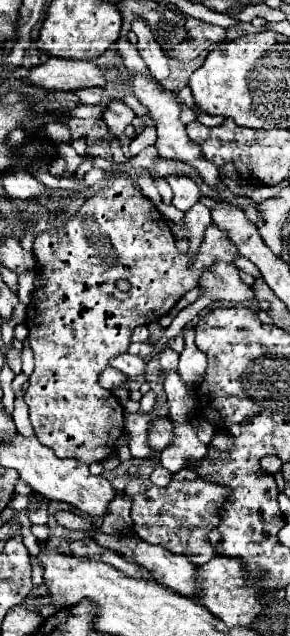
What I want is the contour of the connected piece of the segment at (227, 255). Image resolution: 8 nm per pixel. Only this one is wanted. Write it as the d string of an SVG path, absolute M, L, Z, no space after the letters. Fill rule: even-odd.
M118 172L110 176L104 188L86 196L84 204L62 228L38 234L32 252L38 260L38 272L44 276L44 286L34 290L26 310L26 326L30 330L28 344L34 352L34 372L28 378L24 402L30 408L36 438L44 446L52 448L58 458L76 458L84 464L102 462L112 454L114 442L122 436L124 410L118 398L98 384L98 374L114 356L128 350L130 336L136 326L148 326L152 320L168 314L188 290L198 286L198 278L204 268L210 268L218 260L234 262L238 248L216 224L210 224L198 254L182 254L176 248L176 238L172 236L170 226L156 206L142 196L128 172ZM120 278L126 278L132 284L128 292L118 290L116 282Z

